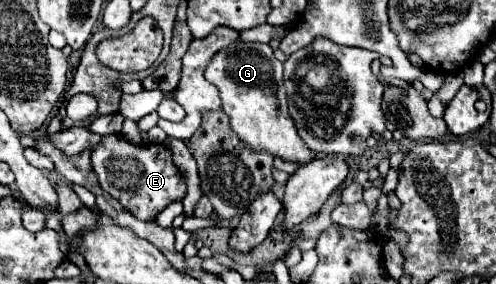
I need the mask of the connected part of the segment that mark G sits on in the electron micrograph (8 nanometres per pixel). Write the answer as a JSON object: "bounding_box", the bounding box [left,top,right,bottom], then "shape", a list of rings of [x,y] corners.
{"bounding_box":[205,39,313,163],"shape":[[[237,39],[229,47],[223,47],[209,61],[209,67],[205,67],[205,79],[219,89],[223,111],[231,117],[233,131],[247,147],[253,151],[273,153],[287,161],[307,163],[313,159],[313,151],[301,143],[287,109],[283,63],[275,59],[273,49],[267,43],[245,43]]]}

